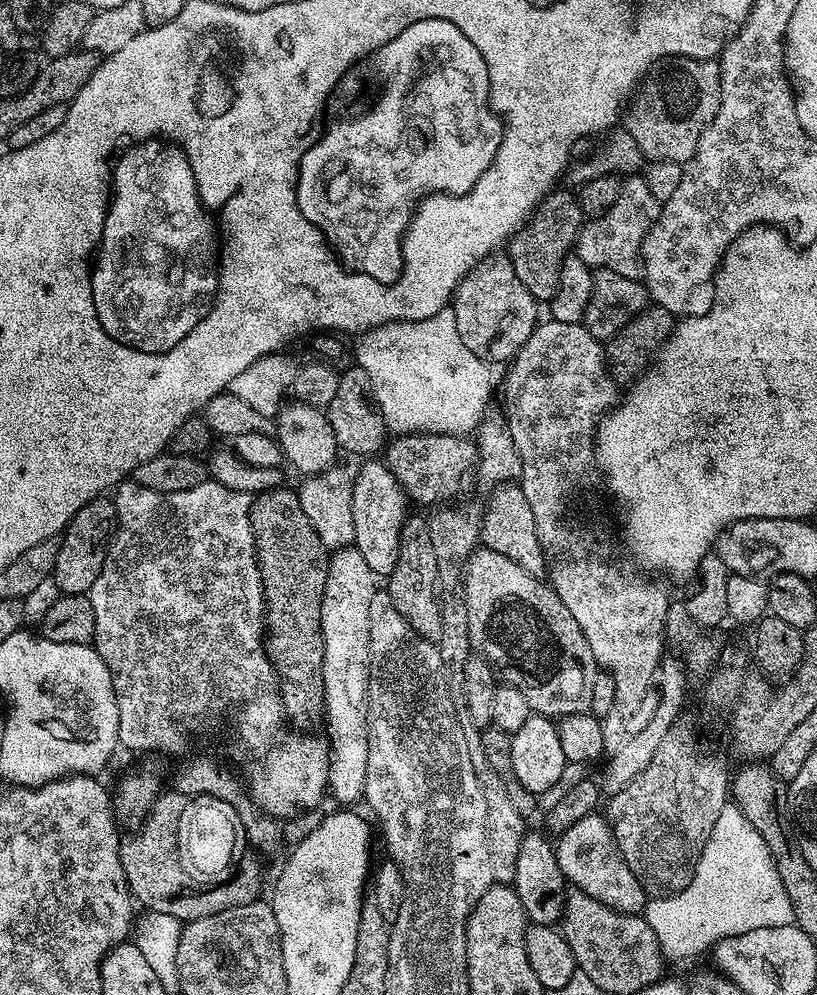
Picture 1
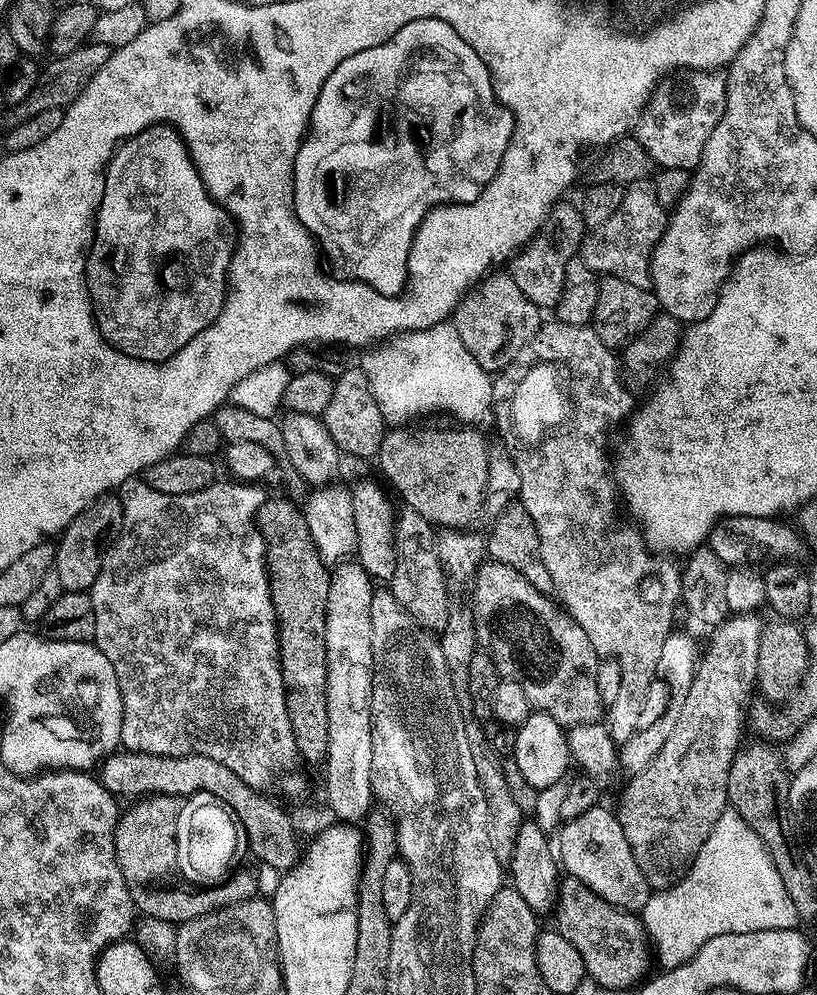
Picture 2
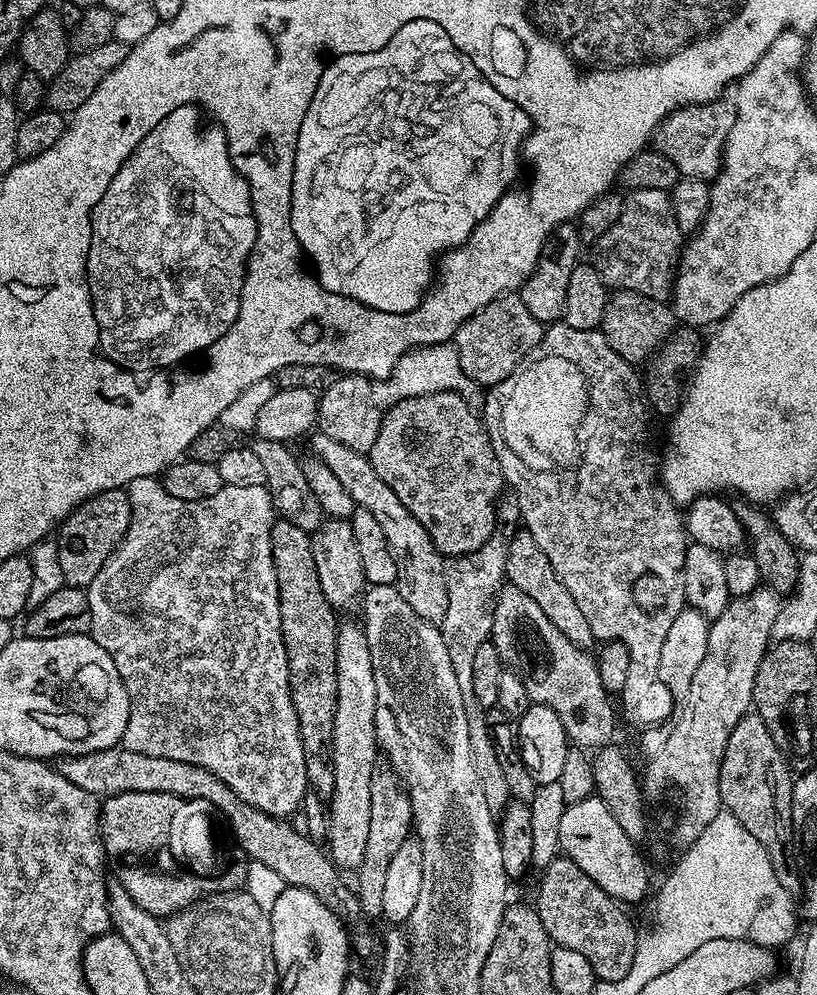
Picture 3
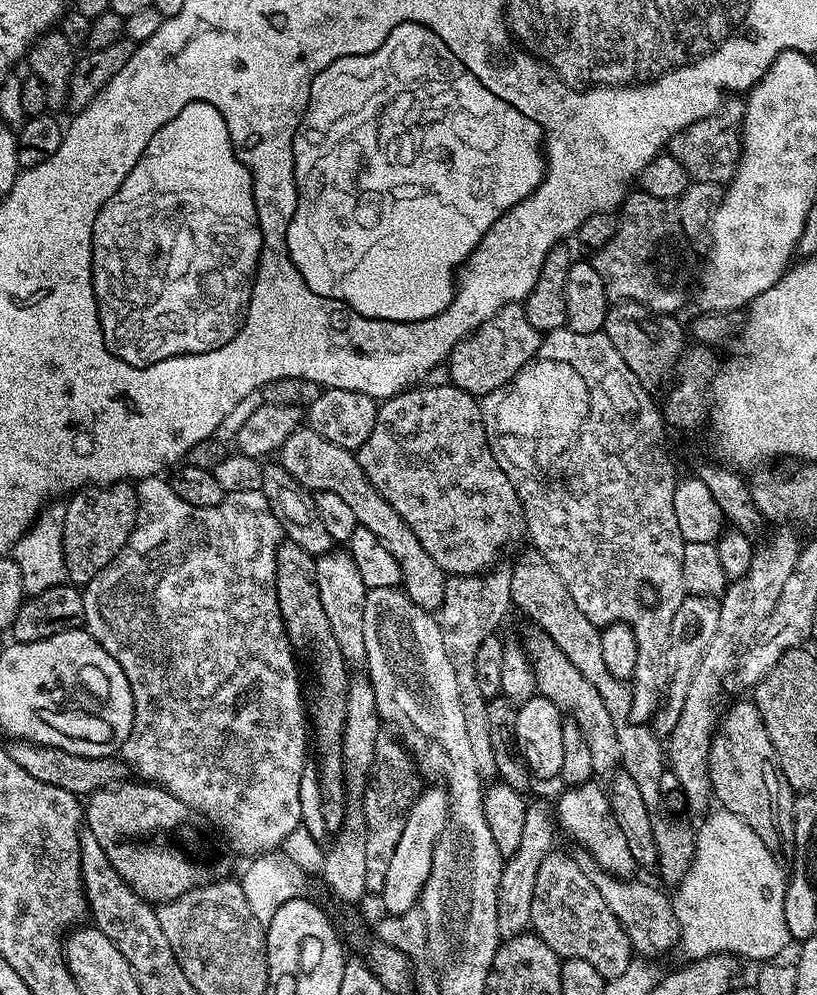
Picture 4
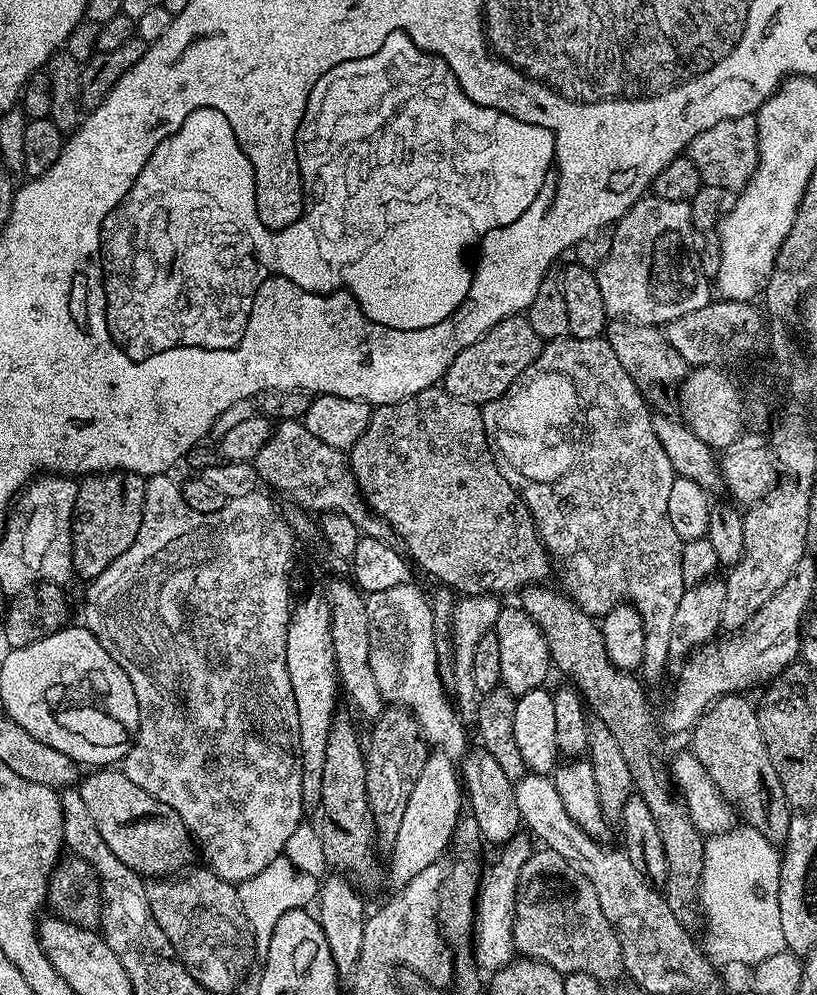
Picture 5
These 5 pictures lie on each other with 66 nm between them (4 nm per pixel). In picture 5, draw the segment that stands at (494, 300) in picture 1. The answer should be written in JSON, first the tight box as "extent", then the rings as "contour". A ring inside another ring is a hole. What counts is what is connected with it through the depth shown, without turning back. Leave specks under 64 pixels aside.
{"extent":[442,315,542,406],"contour":[[[523,315],[508,316],[495,324],[484,337],[462,350],[446,370],[442,387],[454,398],[477,406],[489,404],[508,391],[508,387],[536,361],[542,347],[534,326]]]}

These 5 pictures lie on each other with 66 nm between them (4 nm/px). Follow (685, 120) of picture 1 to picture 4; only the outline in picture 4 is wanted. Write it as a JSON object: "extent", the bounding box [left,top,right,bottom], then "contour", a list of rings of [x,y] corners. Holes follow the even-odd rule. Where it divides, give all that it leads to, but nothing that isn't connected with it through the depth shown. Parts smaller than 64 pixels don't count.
{"extent":[670,98,744,185],"contour":[[[728,98],[714,115],[702,118],[672,139],[670,154],[686,166],[695,182],[727,185],[740,161],[740,134],[744,126],[744,106],[739,99]],[[737,100],[737,101],[736,101]]]}

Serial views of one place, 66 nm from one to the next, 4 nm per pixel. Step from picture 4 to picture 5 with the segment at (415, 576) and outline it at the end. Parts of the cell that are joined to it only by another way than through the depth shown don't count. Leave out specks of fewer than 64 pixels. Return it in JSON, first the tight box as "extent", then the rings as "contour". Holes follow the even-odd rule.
{"extent":[254,420,393,541],"contour":[[[300,420],[279,421],[262,450],[258,450],[254,463],[261,481],[289,496],[297,509],[313,514],[341,512],[360,528],[363,535],[373,536],[376,540],[387,541],[393,535],[391,526],[376,515],[361,496],[349,457],[341,449],[326,446],[326,442],[314,438]]]}

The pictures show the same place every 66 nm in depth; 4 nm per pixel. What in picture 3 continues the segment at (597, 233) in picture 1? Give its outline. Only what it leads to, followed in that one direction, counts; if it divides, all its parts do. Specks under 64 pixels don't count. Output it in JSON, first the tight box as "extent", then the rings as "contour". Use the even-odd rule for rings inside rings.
{"extent":[590,188,682,300],"contour":[[[634,188],[624,196],[622,215],[591,245],[590,263],[609,289],[625,288],[664,300],[671,293],[682,248],[682,233],[668,192]]]}

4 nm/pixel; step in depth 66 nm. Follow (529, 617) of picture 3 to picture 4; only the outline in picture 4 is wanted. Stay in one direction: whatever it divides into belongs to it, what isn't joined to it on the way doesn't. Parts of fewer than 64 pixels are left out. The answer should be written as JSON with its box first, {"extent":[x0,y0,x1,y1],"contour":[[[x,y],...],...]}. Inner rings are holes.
{"extent":[522,626,620,777],"contour":[[[537,626],[529,627],[524,632],[522,647],[534,670],[537,693],[550,698],[550,702],[554,702],[554,706],[558,706],[561,713],[567,714],[576,723],[578,730],[582,730],[590,746],[590,758],[594,762],[595,775],[611,777],[620,768],[618,734],[614,730],[614,718],[610,718],[598,690],[594,690],[594,686],[590,686],[590,682],[582,678],[578,666],[574,666],[574,662],[570,662],[570,658],[566,658],[566,654],[562,654],[558,646],[554,646],[554,642],[543,629]]]}

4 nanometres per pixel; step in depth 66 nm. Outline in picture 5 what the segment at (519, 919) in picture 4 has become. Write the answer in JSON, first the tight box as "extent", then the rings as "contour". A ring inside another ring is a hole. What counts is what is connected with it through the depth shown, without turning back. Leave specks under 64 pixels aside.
{"extent":[474,834,534,973],"contour":[[[517,834],[499,849],[500,861],[492,868],[492,873],[485,875],[482,880],[482,887],[478,897],[476,907],[476,922],[474,925],[474,956],[478,961],[479,967],[486,970],[485,973],[497,972],[500,968],[505,968],[514,959],[514,949],[512,947],[512,935],[514,934],[514,914],[516,913],[516,891],[520,885],[520,875],[526,862],[532,857],[534,844],[527,835]]]}

